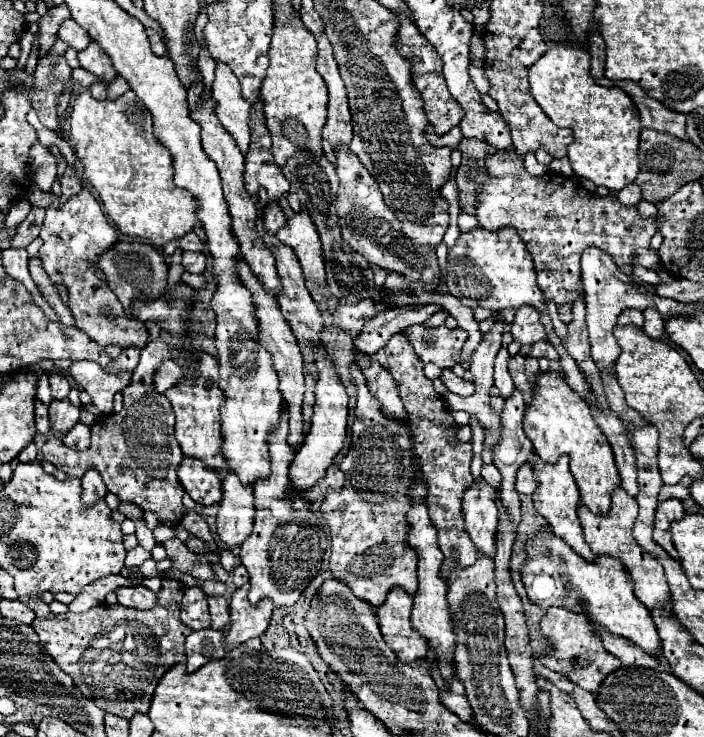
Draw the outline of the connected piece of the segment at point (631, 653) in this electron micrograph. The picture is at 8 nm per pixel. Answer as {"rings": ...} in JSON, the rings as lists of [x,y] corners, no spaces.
{"rings":[[[596,624],[596,628],[600,630],[602,634],[602,642],[604,642],[604,648],[614,654],[622,666],[636,666],[636,668],[658,668],[658,660],[650,654],[646,654],[644,650],[640,650],[634,642],[622,638],[622,636],[614,636],[610,632],[606,632],[602,626]]]}

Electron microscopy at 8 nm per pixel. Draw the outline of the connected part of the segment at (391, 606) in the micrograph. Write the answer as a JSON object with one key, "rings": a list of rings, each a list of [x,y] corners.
{"rings":[[[392,588],[384,600],[384,604],[376,610],[378,616],[378,624],[380,624],[380,632],[384,636],[384,642],[394,650],[394,654],[402,660],[402,662],[414,662],[420,660],[428,654],[428,642],[426,638],[422,638],[412,626],[410,626],[410,610],[412,610],[412,598],[402,590],[402,588]]]}

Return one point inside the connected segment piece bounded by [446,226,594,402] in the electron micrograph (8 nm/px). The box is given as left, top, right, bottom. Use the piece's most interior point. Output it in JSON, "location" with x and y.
{"location":[494,270]}

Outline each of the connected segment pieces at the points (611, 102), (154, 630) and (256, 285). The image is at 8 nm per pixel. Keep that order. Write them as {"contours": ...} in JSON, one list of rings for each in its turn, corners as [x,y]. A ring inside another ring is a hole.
{"contours":[[[[556,44],[552,46],[532,68],[530,68],[530,90],[540,108],[548,118],[560,126],[574,132],[574,140],[568,146],[568,160],[576,176],[592,180],[596,186],[606,186],[610,192],[618,192],[632,184],[638,174],[638,136],[640,136],[640,116],[632,100],[618,88],[604,88],[590,76],[590,54],[582,48],[570,48]]],[[[162,578],[162,590],[156,594],[156,606],[146,612],[122,608],[120,604],[100,604],[82,614],[54,614],[38,596],[20,596],[18,600],[34,610],[36,618],[32,628],[40,636],[42,646],[54,658],[54,662],[72,676],[84,698],[110,698],[112,694],[120,694],[120,700],[140,696],[148,698],[146,702],[150,702],[164,672],[176,664],[186,664],[184,640],[188,634],[192,634],[192,630],[180,622],[182,592],[182,582]],[[122,626],[126,628],[126,640],[112,638],[112,634],[118,634]],[[98,636],[110,636],[110,650],[92,650]]],[[[238,254],[238,278],[240,282],[250,290],[252,294],[252,302],[256,306],[256,320],[258,320],[258,338],[262,342],[262,346],[270,352],[276,374],[278,374],[278,382],[280,382],[280,392],[284,398],[284,404],[288,404],[288,444],[292,444],[292,448],[298,448],[304,440],[304,418],[302,418],[302,396],[304,396],[304,374],[302,374],[302,354],[300,348],[296,344],[296,338],[288,326],[288,322],[284,320],[280,306],[276,302],[276,296],[272,292],[268,292],[264,286],[260,286],[260,280],[256,278],[256,274],[250,270],[250,266],[244,262],[244,258]]]]}

